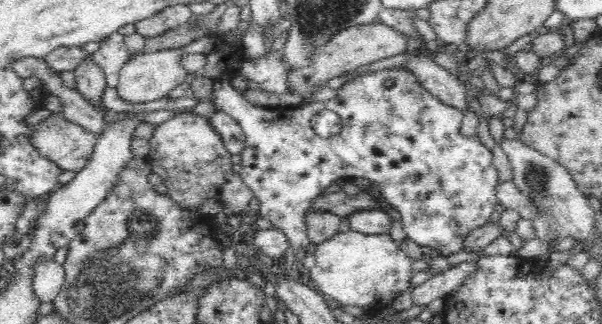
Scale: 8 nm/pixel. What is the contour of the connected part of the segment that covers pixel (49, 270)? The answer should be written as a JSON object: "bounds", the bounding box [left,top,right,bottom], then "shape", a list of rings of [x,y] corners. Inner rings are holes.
{"bounds":[33,259,66,303],"shape":[[[53,259],[42,261],[36,267],[36,281],[33,283],[37,299],[43,303],[52,302],[66,283],[66,270]]]}

